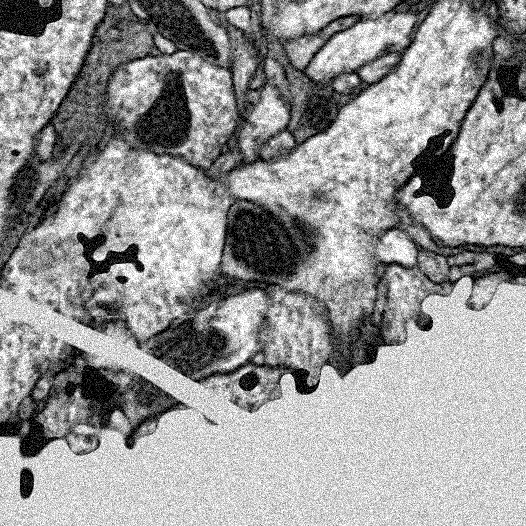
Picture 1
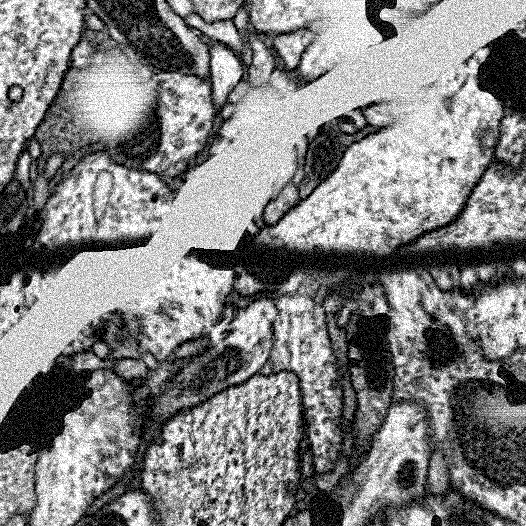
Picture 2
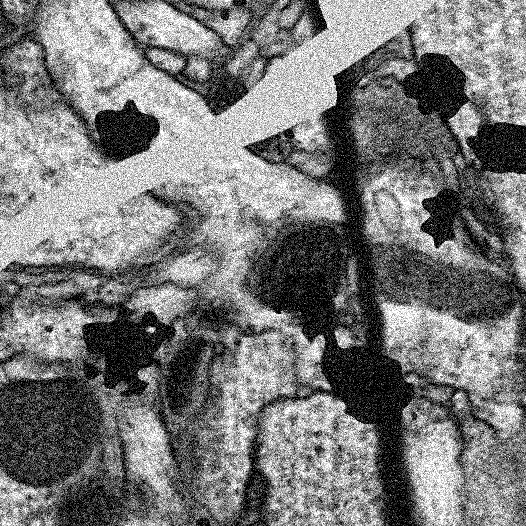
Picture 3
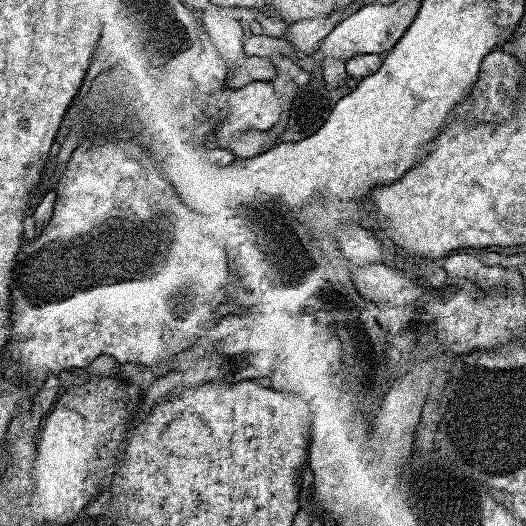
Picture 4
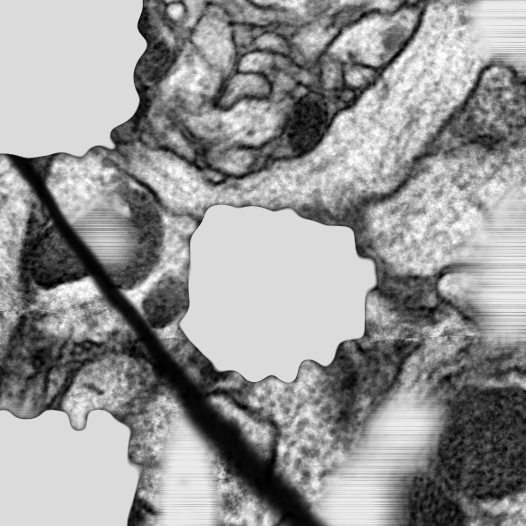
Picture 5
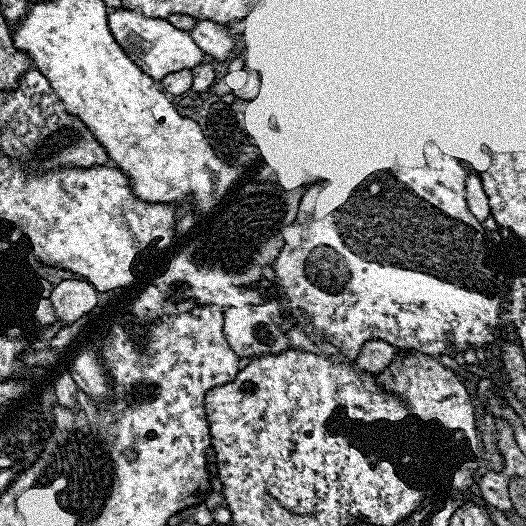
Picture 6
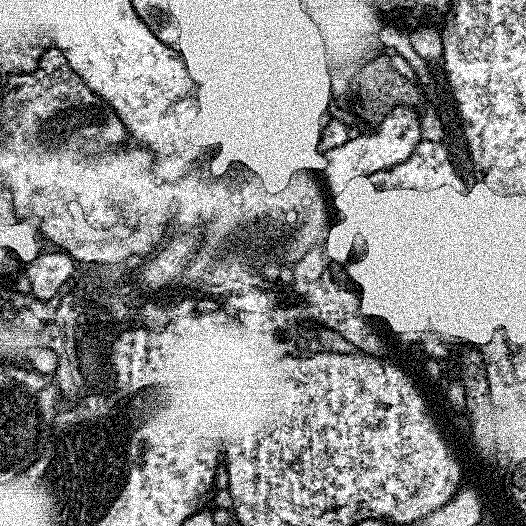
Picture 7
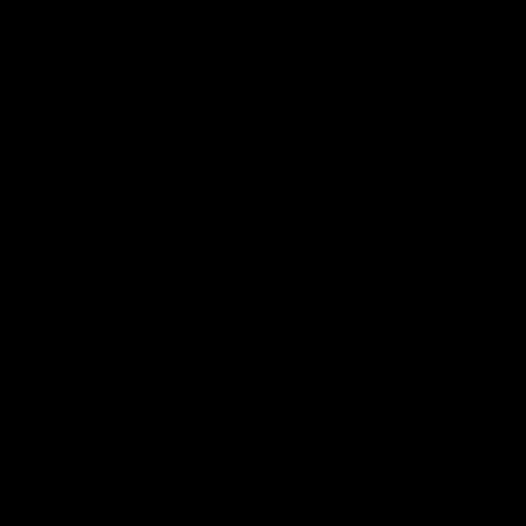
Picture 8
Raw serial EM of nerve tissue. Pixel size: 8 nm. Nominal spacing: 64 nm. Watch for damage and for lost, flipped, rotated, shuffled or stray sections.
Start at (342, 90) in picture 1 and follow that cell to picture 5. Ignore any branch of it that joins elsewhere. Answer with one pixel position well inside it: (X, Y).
(333, 73)

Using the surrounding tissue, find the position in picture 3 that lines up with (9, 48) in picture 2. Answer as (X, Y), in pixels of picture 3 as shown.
(487, 55)

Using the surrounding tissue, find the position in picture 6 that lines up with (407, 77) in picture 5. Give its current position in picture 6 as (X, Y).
(124, 85)

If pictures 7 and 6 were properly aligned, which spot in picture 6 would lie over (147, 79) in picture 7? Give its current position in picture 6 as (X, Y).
(127, 105)

